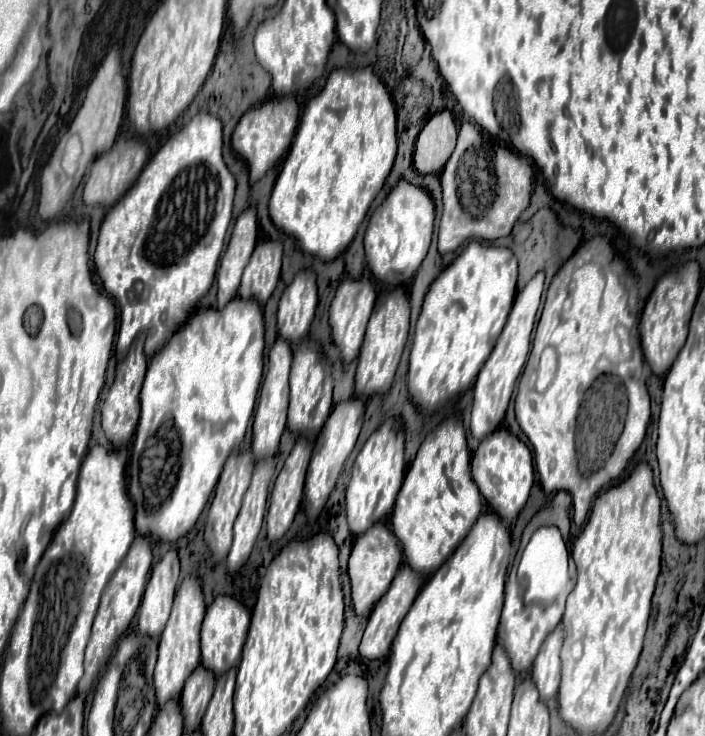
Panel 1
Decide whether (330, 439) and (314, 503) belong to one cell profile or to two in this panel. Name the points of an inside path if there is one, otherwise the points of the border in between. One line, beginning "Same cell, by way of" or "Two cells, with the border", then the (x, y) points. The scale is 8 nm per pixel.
Same cell, by way of (323, 488), (321, 500)

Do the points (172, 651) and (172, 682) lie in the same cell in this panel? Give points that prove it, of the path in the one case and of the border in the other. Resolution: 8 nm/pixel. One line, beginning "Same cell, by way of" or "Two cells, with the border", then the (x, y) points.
Same cell, by way of (175, 670)

